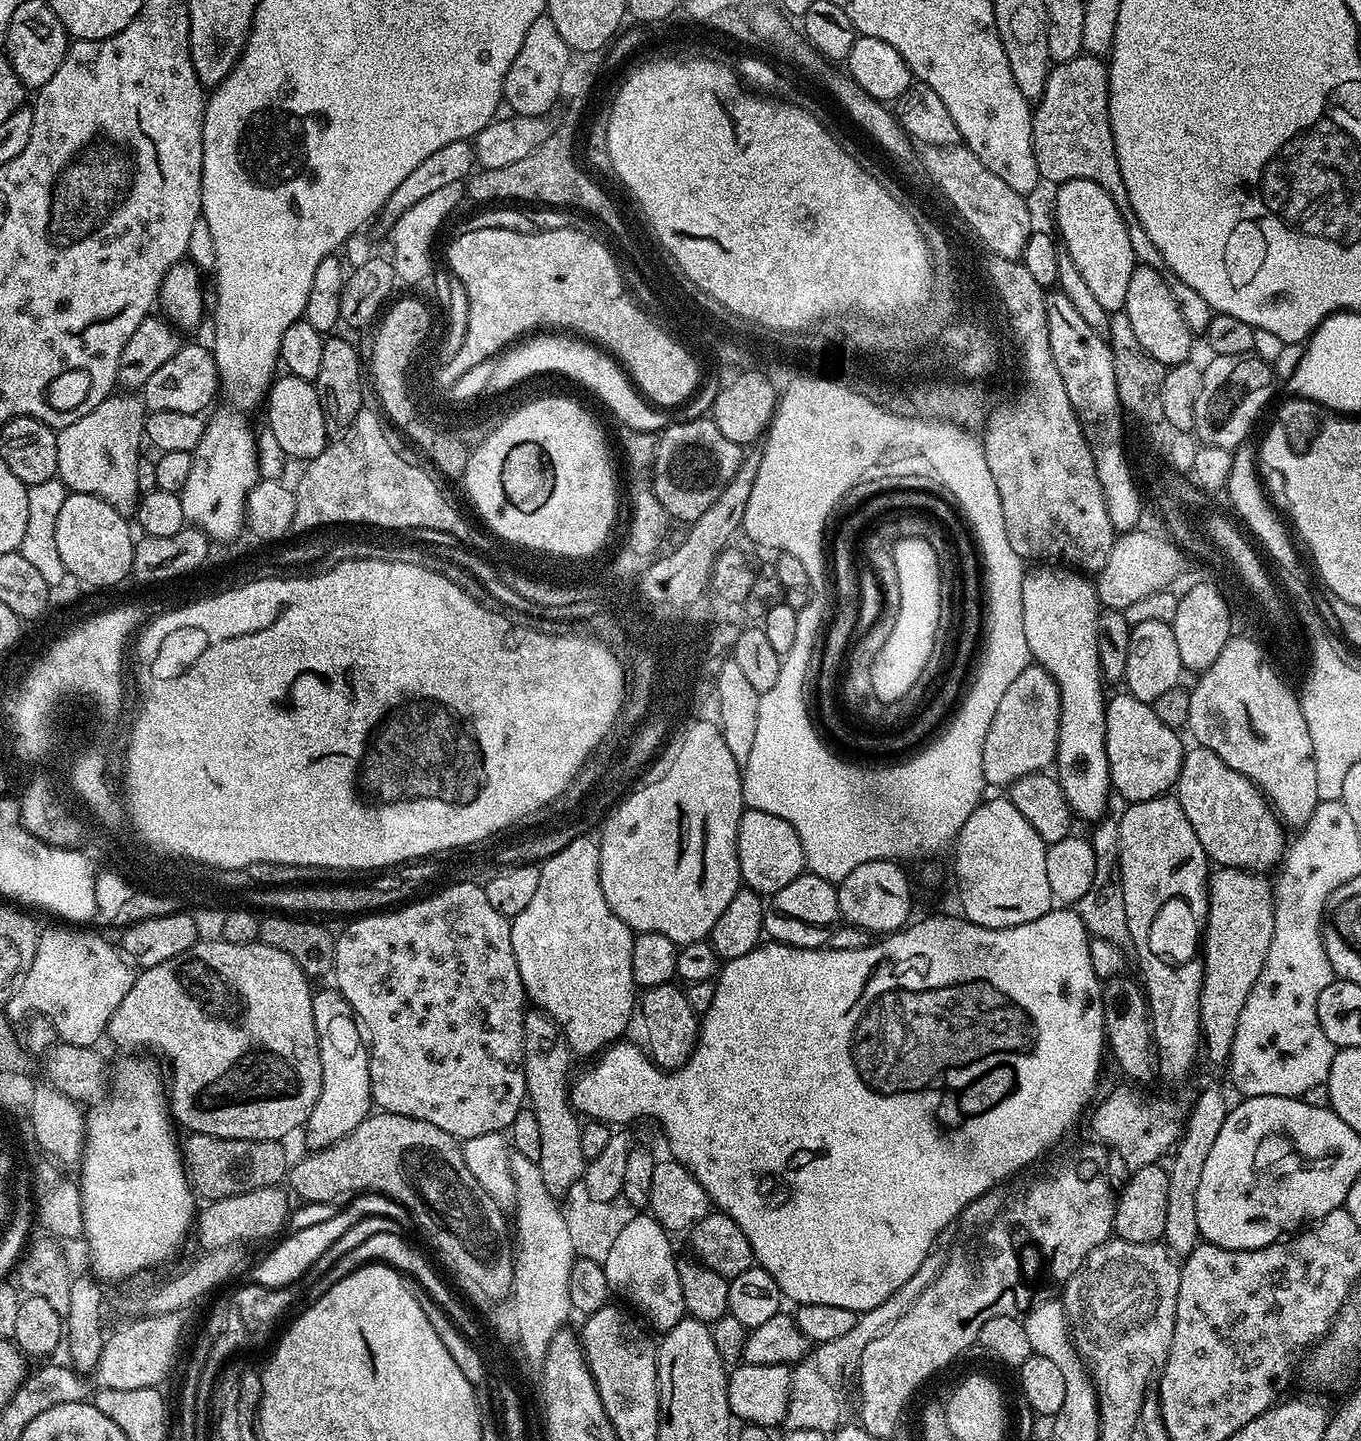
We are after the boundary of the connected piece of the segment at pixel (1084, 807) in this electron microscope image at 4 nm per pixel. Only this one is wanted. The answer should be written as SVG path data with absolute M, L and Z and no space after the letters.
M1036 566L1025 571L1022 582L1022 622L1026 626L1026 642L1030 642L1033 661L1052 675L1060 688L1060 733L1054 772L1077 817L1096 822L1108 808L1108 792L1113 791L1107 754L1106 681L1100 672L1098 658L1098 622L1102 605L1097 596L1097 585L1087 575L1067 566Z

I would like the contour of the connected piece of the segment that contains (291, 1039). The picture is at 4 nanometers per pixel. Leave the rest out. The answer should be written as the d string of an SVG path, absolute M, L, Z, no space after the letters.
M204 938L197 939L194 946L190 946L190 950L186 950L182 954L178 954L174 958L170 958L166 962L162 962L158 966L150 966L143 969L133 979L130 986L130 994L126 994L126 998L122 998L122 1002L118 1006L118 1010L114 1010L114 1014L110 1018L108 1023L108 1031L106 1033L107 1039L112 1039L114 1043L120 1048L149 1048L152 1052L161 1052L162 1055L168 1059L168 1064L172 1067L172 1080L170 1076L170 1083L167 1085L166 1091L168 1094L168 1107L170 1109L170 1115L177 1125L180 1124L189 1133L197 1132L198 1134L210 1134L211 1136L217 1136L218 1138L226 1138L227 1140L279 1140L283 1141L284 1136L291 1134L295 1128L303 1129L308 1123L310 1114L314 1110L314 1102L318 1102L318 1094L322 1090L322 1062L320 1061L320 1051L318 1050L318 1034L316 1033L316 1027L314 1026L314 1014L312 1013L312 993L313 989L308 988L310 984L309 977L305 976L302 969L296 965L296 960L290 954L286 954L284 949L272 944L260 944L261 942L253 942L250 944L235 944L234 942L226 942L219 938L213 938L213 940L204 940Z

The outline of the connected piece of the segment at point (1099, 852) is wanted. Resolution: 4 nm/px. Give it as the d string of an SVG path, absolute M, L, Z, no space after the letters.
M1109 818L1099 821L1090 834L1096 866L1092 884L1088 892L1076 904L1076 911L1087 926L1089 935L1095 939L1111 942L1119 949L1131 945L1129 927L1126 925L1126 902L1123 901L1120 872L1120 828L1119 823Z

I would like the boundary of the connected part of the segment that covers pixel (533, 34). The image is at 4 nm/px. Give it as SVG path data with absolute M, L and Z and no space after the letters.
M548 15L538 17L530 30L526 30L526 38L522 38L522 46L514 62L510 62L510 70L506 70L503 103L508 104L513 113L518 116L547 117L548 111L561 99L562 76L565 73L570 49L562 42L562 34L554 27L554 22Z

